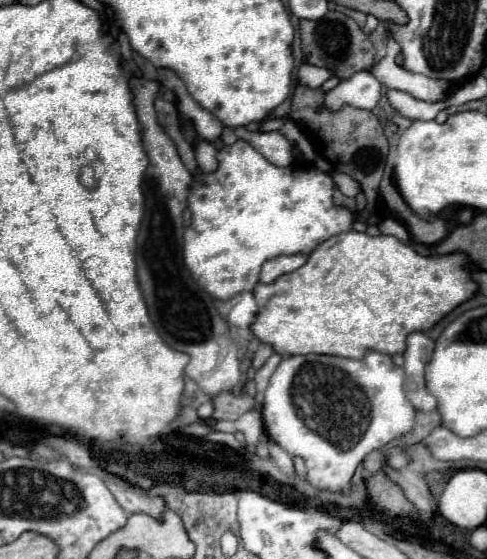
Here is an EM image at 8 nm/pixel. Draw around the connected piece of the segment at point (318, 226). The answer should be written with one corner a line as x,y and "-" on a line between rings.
236,141
218,151
218,169
210,175
200,173
190,191
192,223
184,231
184,263
194,281
214,299
230,299
236,293
252,291
258,283
258,273
270,257
278,255
310,255
322,241
336,233
352,229
356,215
348,207
338,207
332,201
332,177
316,167
276,167
266,161
250,143

